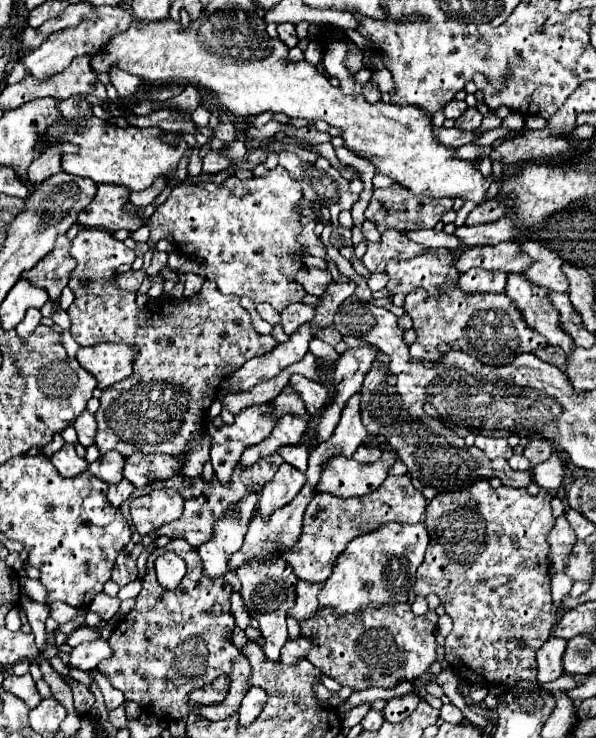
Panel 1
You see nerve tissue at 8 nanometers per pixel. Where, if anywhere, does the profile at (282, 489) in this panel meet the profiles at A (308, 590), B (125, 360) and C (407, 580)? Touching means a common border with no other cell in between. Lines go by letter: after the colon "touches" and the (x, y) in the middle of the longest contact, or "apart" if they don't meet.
A: apart
B: apart
C: apart

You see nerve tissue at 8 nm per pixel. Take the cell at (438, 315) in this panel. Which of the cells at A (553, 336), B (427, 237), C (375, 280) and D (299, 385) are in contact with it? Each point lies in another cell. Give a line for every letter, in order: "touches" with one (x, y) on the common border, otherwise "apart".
A: touches (524, 318)
B: apart
C: apart
D: apart

